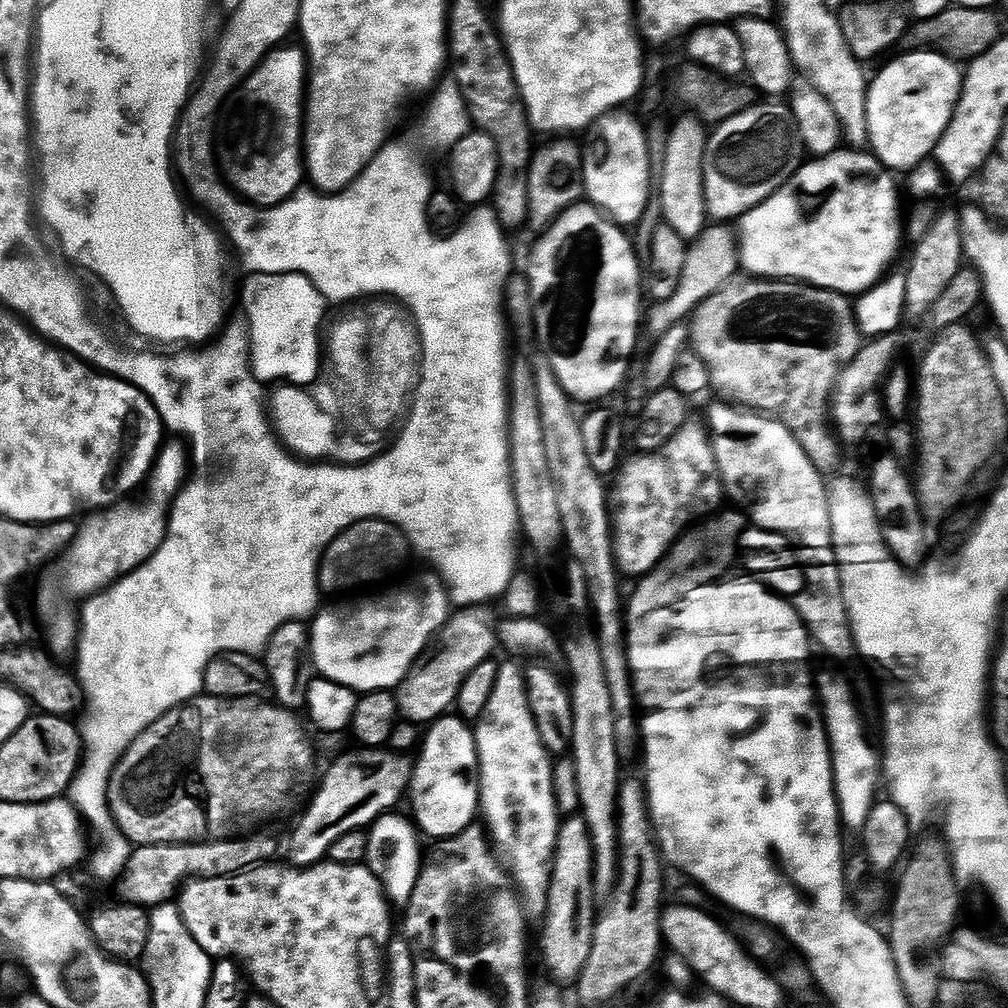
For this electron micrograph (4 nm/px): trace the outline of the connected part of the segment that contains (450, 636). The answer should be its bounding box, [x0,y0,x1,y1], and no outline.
[395,606,497,726]

